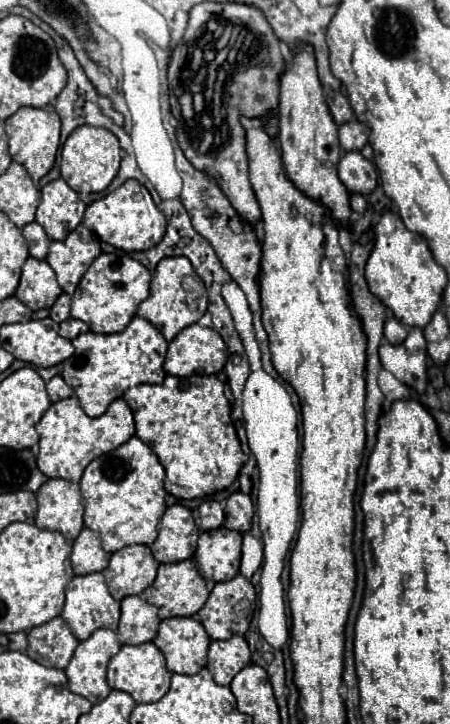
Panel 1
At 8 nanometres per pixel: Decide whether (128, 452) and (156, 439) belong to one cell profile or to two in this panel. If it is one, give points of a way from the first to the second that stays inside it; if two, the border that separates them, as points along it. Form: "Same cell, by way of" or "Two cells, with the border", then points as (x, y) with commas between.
Two cells, with the border (135, 436), (144, 441), (155, 452), (161, 465), (165, 468), (164, 486), (168, 494)

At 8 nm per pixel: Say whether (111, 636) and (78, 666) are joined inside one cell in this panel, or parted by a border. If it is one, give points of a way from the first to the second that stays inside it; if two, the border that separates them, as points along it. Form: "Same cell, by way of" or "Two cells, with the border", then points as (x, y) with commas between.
Same cell, by way of (101, 655)

